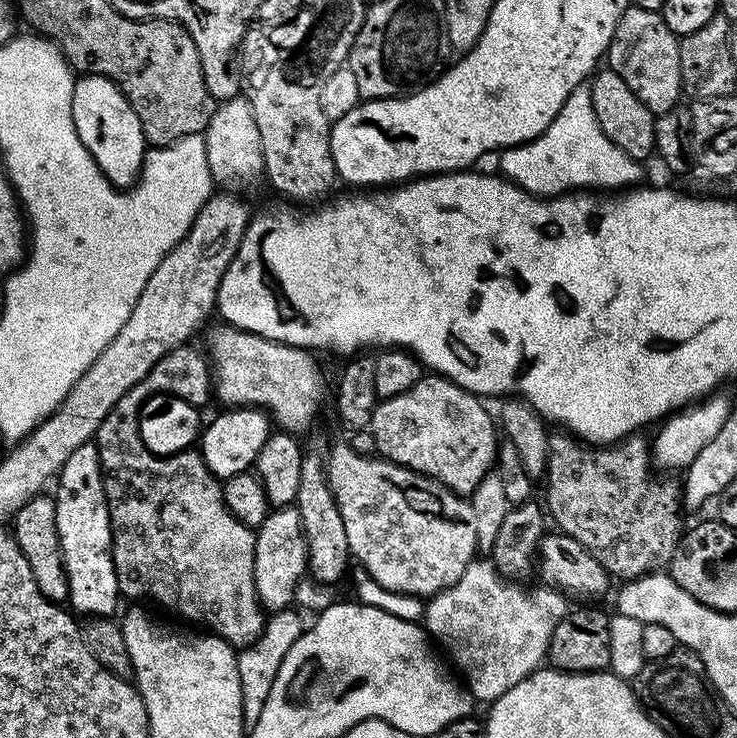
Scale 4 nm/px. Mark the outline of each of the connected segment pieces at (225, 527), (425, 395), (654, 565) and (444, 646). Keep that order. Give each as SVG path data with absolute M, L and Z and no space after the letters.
M192 347L175 348L170 350L170 354L158 358L158 362L154 362L154 366L150 370L150 374L146 374L146 378L142 378L142 382L130 386L130 390L126 390L126 394L122 394L122 398L118 398L118 402L114 402L114 410L110 410L110 414L106 414L106 418L102 418L102 426L98 426L96 431L94 443L100 455L100 473L104 479L104 493L108 503L110 522L112 523L112 561L114 562L114 570L118 578L121 597L128 599L129 596L132 602L153 600L154 603L161 604L166 611L173 612L174 615L181 616L182 619L189 620L192 624L201 624L204 627L201 629L207 630L213 636L221 636L233 648L241 650L255 643L262 634L266 621L266 610L261 606L260 599L256 593L256 587L254 586L255 531L240 522L234 513L227 508L227 504L223 500L221 481L217 480L216 475L206 466L206 462L201 458L199 451L189 450L187 452L176 452L173 456L156 456L146 447L140 437L140 408L152 396L177 396L191 404L204 406L208 396L210 400L210 397L213 395L214 385L212 383L210 361L199 347L197 347L198 349Z
M439 374L425 375L414 386L410 386L410 390L406 390L406 394L398 394L389 400L380 400L374 410L374 418L370 425L370 431L374 434L374 442L376 443L376 451L389 464L400 464L404 468L409 468L411 472L421 476L428 476L431 480L437 480L438 483L444 484L451 492L457 496L465 498L471 497L472 491L478 486L478 482L482 482L482 478L486 478L493 471L496 463L496 454L498 451L498 424L490 413L484 409L485 401L481 397L475 396L472 392L468 392L465 388L460 388L453 380L447 380L446 377Z
M633 434L611 446L589 446L571 435L563 435L548 437L548 469L544 472L542 487L543 503L551 523L553 520L563 535L582 542L582 546L598 558L609 577L621 576L619 579L627 582L667 566L686 531L685 525L680 525L682 496L679 491L656 492L655 482L648 480L654 473L649 441L643 440L643 435Z
M477 558L470 566L466 566L466 574L462 574L458 582L454 582L449 588L443 588L424 605L424 631L435 641L438 648L440 643L439 651L444 651L452 659L451 667L464 675L463 683L477 701L497 700L502 694L506 694L506 690L518 686L518 682L525 680L531 672L537 671L545 663L554 626L558 626L560 619L570 611L565 593L547 586L539 586L533 592L524 587L528 586L520 582L509 582L501 576L491 559Z

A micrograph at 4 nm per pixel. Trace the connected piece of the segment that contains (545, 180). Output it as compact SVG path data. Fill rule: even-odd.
M579 84L566 98L562 110L538 138L499 153L500 168L507 179L534 196L551 198L573 190L624 190L635 185L640 176L641 161L630 158L606 134L592 115L592 85Z

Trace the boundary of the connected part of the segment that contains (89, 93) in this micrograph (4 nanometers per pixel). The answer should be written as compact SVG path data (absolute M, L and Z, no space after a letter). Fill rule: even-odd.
M81 75L72 91L72 117L74 130L78 130L78 138L82 138L82 146L90 150L94 162L112 187L121 190L133 187L144 164L146 141L134 106L130 106L117 84L105 76Z

